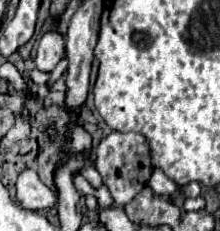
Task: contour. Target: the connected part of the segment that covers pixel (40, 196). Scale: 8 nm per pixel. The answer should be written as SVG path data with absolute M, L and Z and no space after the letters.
M24 169L16 181L16 203L28 211L42 211L56 205L56 193L38 179L36 171Z

